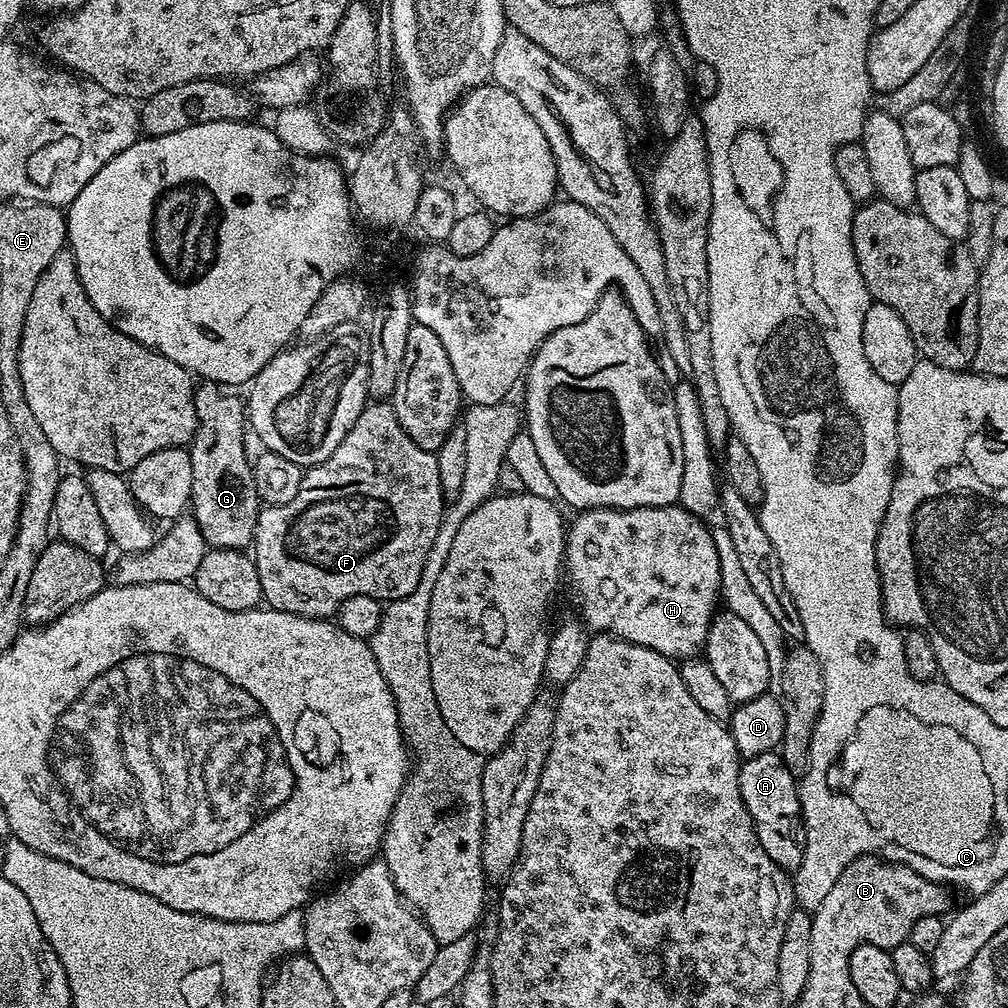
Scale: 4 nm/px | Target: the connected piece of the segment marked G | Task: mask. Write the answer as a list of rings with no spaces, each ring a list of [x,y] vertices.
[[[204,382],[196,388],[196,433],[188,448],[190,466],[194,466],[194,486],[190,501],[190,514],[198,522],[208,548],[247,549],[256,538],[256,519],[262,501],[252,477],[253,461],[244,449],[246,432],[246,404],[243,399],[231,396],[221,385]]]

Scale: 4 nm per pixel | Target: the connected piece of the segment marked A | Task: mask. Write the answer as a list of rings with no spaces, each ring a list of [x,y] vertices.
[[[779,751],[747,757],[740,766],[742,802],[752,819],[758,842],[779,868],[794,870],[804,857],[804,820],[800,817],[797,777],[784,764]]]

